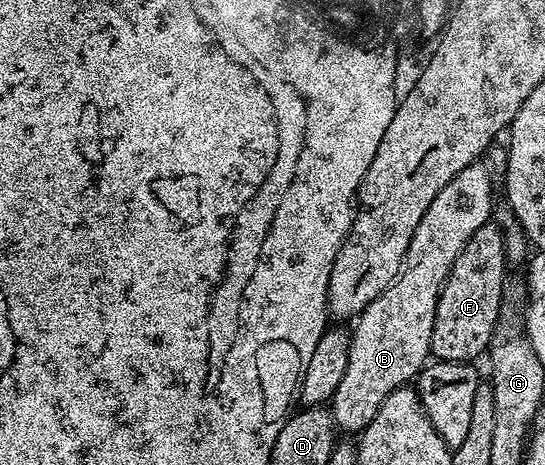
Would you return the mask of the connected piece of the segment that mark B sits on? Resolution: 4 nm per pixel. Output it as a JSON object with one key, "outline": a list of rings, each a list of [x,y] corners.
{"outline":[[[475,163],[470,168],[465,168],[439,194],[435,194],[435,202],[427,206],[427,214],[423,214],[419,226],[415,226],[415,234],[411,238],[411,246],[407,246],[405,261],[401,264],[401,273],[356,317],[351,328],[349,338],[349,353],[347,354],[347,370],[339,387],[335,389],[331,401],[333,423],[345,434],[359,434],[379,414],[379,406],[383,406],[383,398],[391,394],[396,388],[406,387],[410,382],[416,381],[421,375],[431,356],[431,330],[435,326],[435,306],[439,302],[439,294],[443,290],[446,278],[451,274],[451,266],[455,258],[459,258],[459,250],[483,225],[490,223],[495,212],[493,204],[493,180],[489,177],[490,169],[481,168],[480,163]]]}

